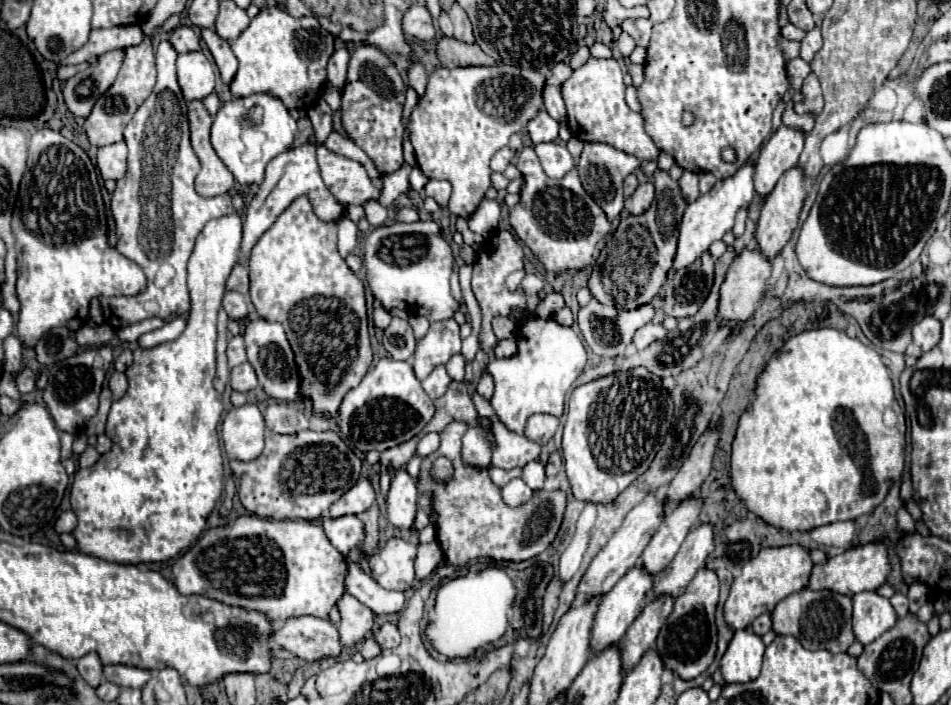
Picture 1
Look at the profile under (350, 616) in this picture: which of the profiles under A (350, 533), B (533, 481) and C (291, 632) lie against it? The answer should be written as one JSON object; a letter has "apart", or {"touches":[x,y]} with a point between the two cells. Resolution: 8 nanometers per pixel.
{"A":"apart","B":"apart","C":{"touches":[339,638]}}

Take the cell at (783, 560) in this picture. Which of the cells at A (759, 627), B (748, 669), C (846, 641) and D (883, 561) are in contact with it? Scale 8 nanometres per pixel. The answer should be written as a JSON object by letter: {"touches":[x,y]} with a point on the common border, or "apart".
{"A":{"touches":[759,615]},"B":{"touches":[741,628]},"C":{"touches":[788,595]},"D":{"touches":[810,575]}}

